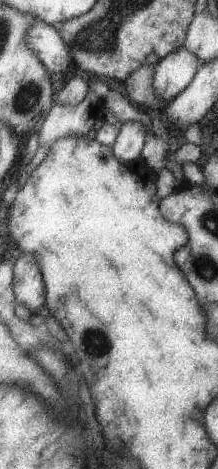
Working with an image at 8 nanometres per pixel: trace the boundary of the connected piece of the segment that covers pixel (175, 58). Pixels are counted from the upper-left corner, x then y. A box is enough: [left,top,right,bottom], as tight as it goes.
[153,47,201,102]

